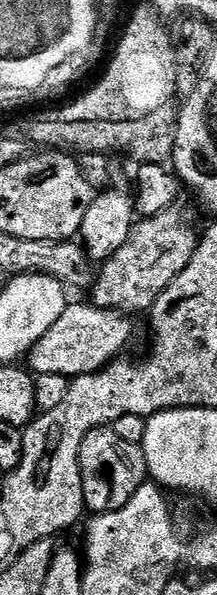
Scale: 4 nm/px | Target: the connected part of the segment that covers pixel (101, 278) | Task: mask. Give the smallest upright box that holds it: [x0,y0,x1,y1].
[91,203,198,315]

